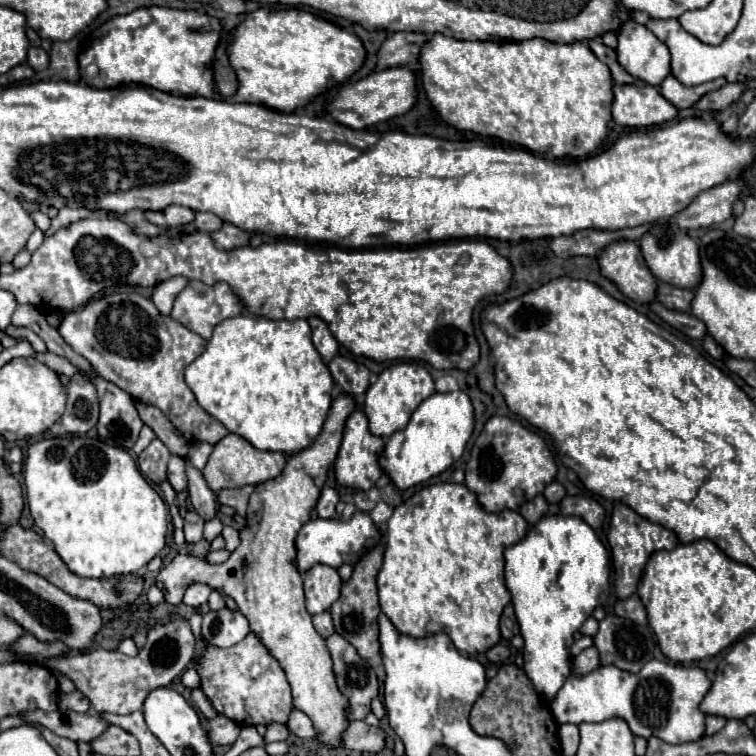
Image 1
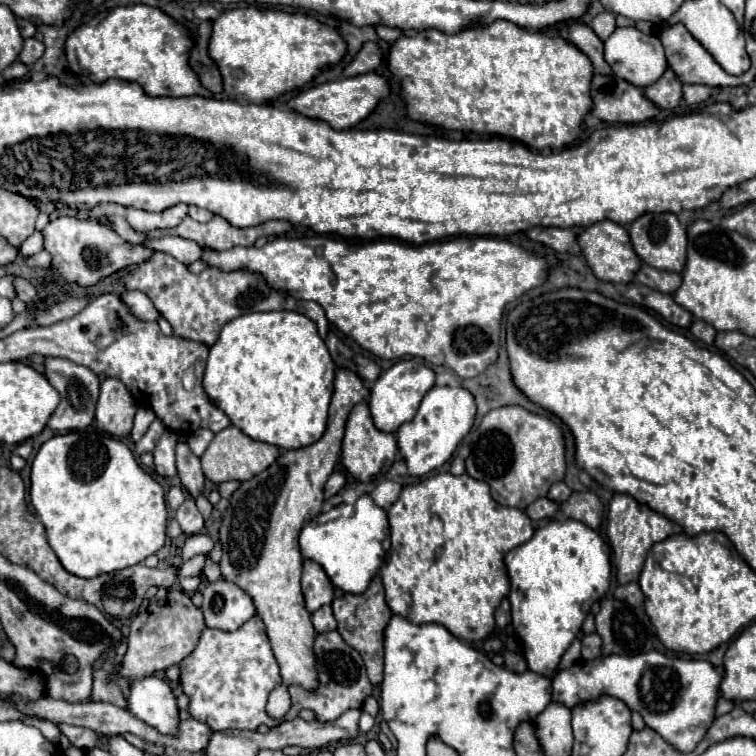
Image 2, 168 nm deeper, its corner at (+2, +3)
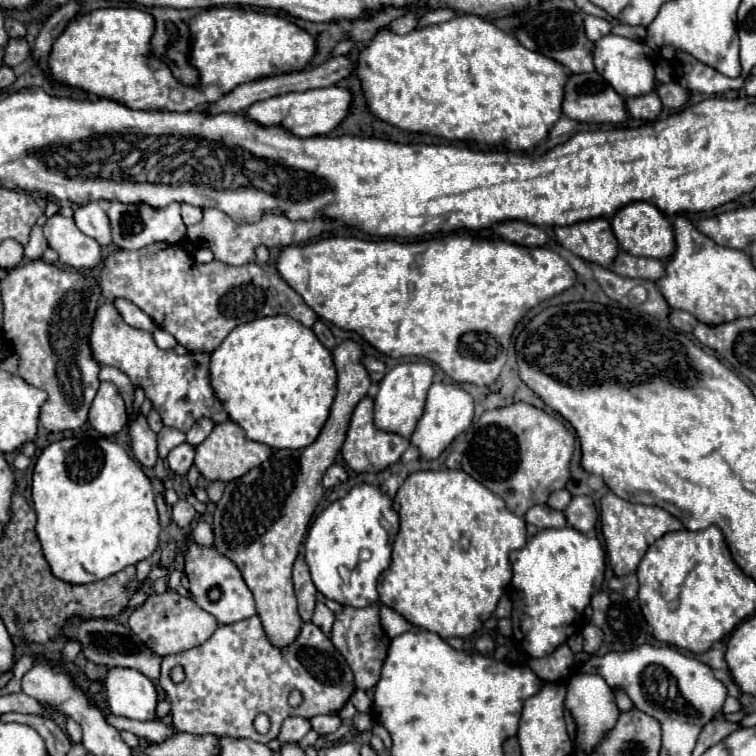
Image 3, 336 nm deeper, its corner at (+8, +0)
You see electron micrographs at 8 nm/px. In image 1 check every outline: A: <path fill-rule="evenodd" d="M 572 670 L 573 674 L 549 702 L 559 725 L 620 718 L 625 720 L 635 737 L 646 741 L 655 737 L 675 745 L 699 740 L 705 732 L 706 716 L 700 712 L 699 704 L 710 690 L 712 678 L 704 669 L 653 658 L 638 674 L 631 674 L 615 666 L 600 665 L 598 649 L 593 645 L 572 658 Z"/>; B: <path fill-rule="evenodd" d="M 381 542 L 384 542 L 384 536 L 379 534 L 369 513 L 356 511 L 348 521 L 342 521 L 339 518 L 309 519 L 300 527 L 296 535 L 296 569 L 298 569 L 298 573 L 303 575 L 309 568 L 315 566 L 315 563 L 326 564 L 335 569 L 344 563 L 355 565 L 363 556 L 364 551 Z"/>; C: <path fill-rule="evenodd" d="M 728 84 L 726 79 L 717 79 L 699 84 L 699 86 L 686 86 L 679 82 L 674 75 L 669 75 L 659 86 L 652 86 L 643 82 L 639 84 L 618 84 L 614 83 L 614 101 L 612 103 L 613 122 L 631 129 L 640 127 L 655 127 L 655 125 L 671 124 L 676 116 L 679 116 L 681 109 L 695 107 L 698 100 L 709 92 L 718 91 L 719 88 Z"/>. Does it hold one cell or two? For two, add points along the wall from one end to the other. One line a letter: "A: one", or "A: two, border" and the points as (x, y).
A: two, border (600, 666), (581, 676), (573, 674)
B: one
C: two, border (659, 86), (659, 91), (679, 110)

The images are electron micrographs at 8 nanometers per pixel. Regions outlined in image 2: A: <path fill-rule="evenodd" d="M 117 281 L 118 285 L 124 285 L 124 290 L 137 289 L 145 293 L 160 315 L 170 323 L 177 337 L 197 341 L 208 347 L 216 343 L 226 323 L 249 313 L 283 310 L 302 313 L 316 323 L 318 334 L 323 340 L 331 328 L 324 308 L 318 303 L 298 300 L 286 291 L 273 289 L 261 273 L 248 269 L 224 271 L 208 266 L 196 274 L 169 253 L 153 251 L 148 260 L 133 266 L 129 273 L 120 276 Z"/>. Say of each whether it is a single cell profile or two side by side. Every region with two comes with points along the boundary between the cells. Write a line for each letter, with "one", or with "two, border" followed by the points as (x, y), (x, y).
A: one

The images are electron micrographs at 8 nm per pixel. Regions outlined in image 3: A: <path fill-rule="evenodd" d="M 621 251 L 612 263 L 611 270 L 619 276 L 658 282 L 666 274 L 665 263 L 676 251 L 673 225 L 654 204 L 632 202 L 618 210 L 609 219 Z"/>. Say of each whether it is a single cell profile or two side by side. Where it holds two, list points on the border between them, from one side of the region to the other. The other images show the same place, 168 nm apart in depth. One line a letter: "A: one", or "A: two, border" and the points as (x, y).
A: two, border (621, 251), (627, 251), (636, 256), (654, 257), (664, 263)

